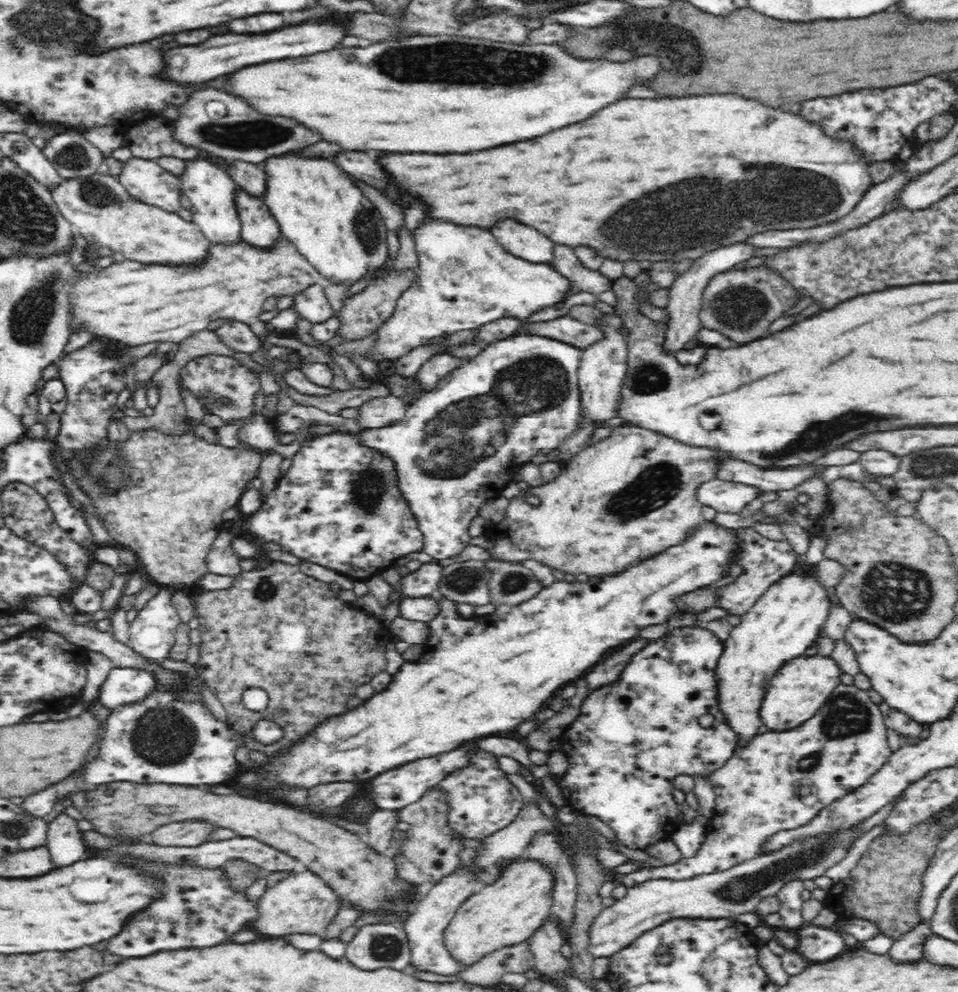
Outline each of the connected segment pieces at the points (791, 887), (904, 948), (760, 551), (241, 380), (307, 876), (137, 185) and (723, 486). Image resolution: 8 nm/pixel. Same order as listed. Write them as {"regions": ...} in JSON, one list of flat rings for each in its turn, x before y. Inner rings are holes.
{"regions":[[[792,880,776,896,782,903,779,914,784,920,782,928,786,928,786,930,800,930,800,928,806,926,801,913,804,902,801,895,803,890,802,881]],[[931,919,920,921,912,930,895,939,889,952,898,958,898,962,916,962,918,958,924,958,926,942,935,935]],[[752,527,740,529,739,536,741,536,741,552,737,557,736,564,744,571,735,578,734,582,718,588,721,598,717,605,717,607,728,609,730,614,737,616,746,614,772,586,778,584,784,576,788,576,798,567,798,555,786,540,768,540]],[[223,354,198,356,190,360,180,370,179,377,182,378,182,390,194,394,207,414,220,416,225,424,250,417,256,406,256,394,262,390,262,378,258,372,254,372,240,360]],[[310,869,294,870,274,887,265,890,262,896,262,918,254,926,262,934,284,936,284,934,319,934,336,918,341,903,335,890]],[[132,157,123,162,118,180,130,196,166,212,182,212,181,177,162,168,155,160]],[[712,478,697,486,696,496,703,505,712,506,718,512,738,514,759,492,754,486]]]}

